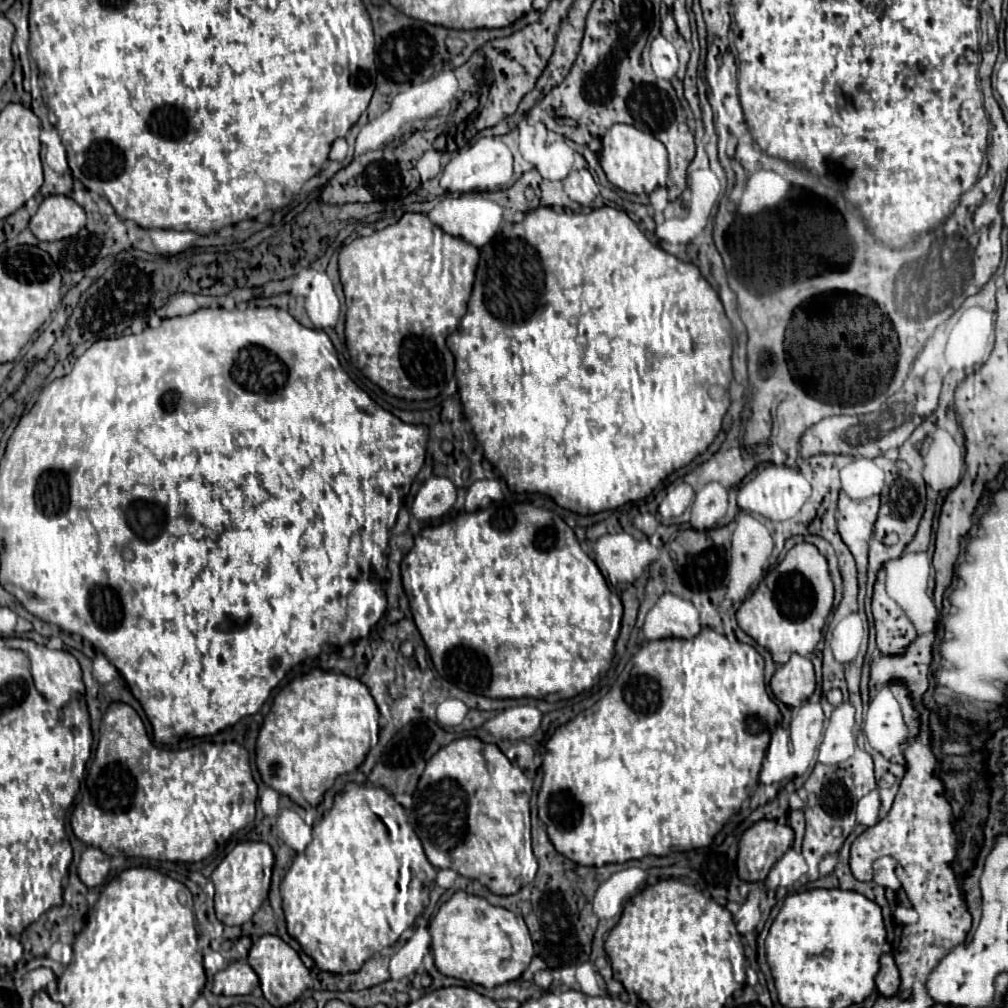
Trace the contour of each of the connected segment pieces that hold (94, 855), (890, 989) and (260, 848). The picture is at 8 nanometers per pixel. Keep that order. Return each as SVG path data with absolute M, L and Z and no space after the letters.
M87 846L85 852L81 854L81 862L79 862L79 878L81 882L87 886L87 888L93 888L93 886L99 886L107 872L109 872L109 856L103 854L99 848L93 848L93 846Z
M891 954L881 956L881 968L875 976L875 986L877 986L879 994L885 996L885 998L891 998L891 996L897 994L897 990L899 990L899 970L897 970Z
M239 842L213 870L211 880L215 884L215 912L217 918L227 926L241 926L259 910L267 890L270 888L274 855L267 842Z

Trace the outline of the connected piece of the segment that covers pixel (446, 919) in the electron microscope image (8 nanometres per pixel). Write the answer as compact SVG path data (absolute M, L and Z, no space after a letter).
M455 892L429 924L435 966L441 974L493 988L521 978L535 955L534 944L523 918L489 904L485 898Z

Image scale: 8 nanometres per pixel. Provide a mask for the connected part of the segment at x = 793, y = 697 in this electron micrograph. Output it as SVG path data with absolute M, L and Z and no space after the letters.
M793 654L787 664L779 666L771 678L771 692L787 706L801 706L815 690L815 672L809 658Z

